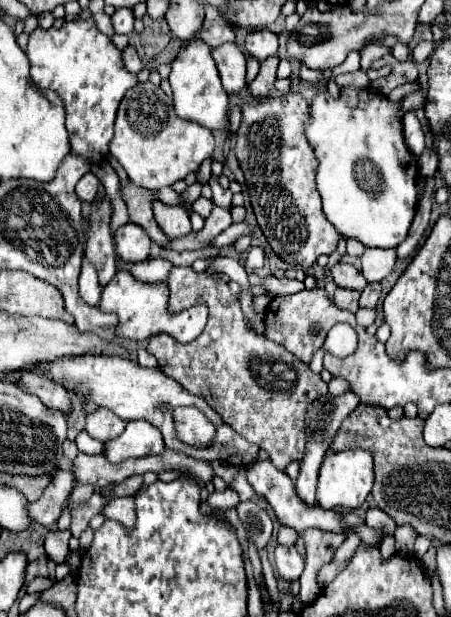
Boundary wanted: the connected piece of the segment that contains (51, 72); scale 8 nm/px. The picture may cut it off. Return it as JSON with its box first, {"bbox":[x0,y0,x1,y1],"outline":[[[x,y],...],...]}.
{"bbox":[26,19,138,163],"outline":[[[80,19],[72,23],[66,21],[62,29],[36,29],[30,35],[26,55],[30,59],[30,79],[34,85],[58,93],[64,103],[72,153],[90,163],[106,159],[118,103],[124,93],[138,83],[136,75],[126,71],[120,49],[96,29],[92,19]]]}

